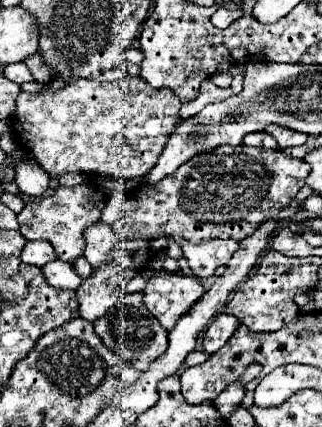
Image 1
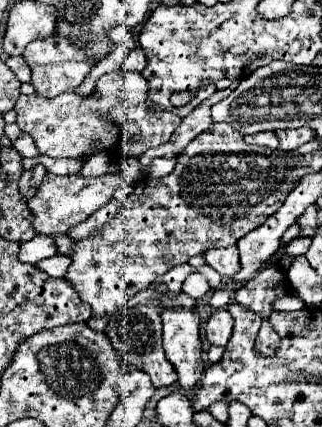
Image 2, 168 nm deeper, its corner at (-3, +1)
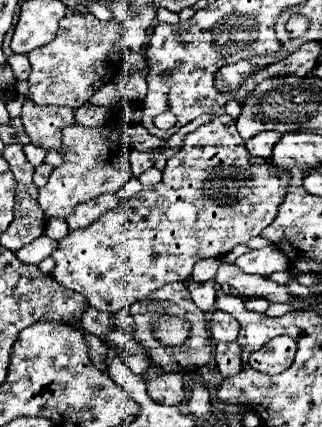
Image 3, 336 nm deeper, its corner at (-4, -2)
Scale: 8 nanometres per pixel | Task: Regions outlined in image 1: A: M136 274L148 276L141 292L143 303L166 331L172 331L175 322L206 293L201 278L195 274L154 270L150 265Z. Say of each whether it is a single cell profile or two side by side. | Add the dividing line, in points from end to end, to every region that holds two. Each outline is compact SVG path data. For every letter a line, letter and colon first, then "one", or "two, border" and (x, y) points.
A: one

